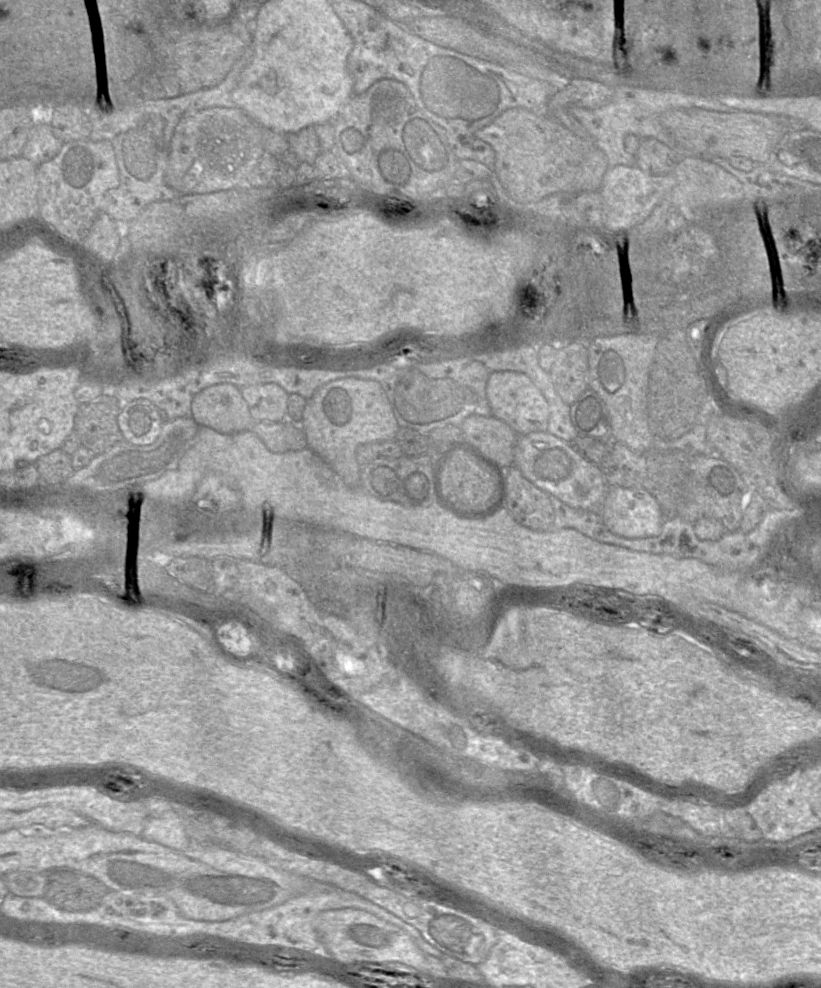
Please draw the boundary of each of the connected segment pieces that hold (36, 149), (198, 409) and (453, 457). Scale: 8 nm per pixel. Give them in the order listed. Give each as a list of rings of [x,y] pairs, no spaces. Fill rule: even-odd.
[[[34,125],[21,157],[39,165],[52,160],[63,145],[50,125]]]
[[[230,383],[213,385],[196,394],[192,401],[192,418],[199,426],[207,426],[223,434],[251,429],[254,423],[240,388]]]
[[[455,450],[446,460],[442,472],[446,497],[462,512],[486,512],[495,508],[502,499],[502,484],[496,473],[472,454]]]

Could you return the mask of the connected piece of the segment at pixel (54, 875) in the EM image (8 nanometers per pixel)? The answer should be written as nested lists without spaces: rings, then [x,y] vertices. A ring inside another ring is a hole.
[[[72,869],[40,873],[48,873],[47,892],[43,898],[70,912],[96,908],[111,890],[99,879]]]

